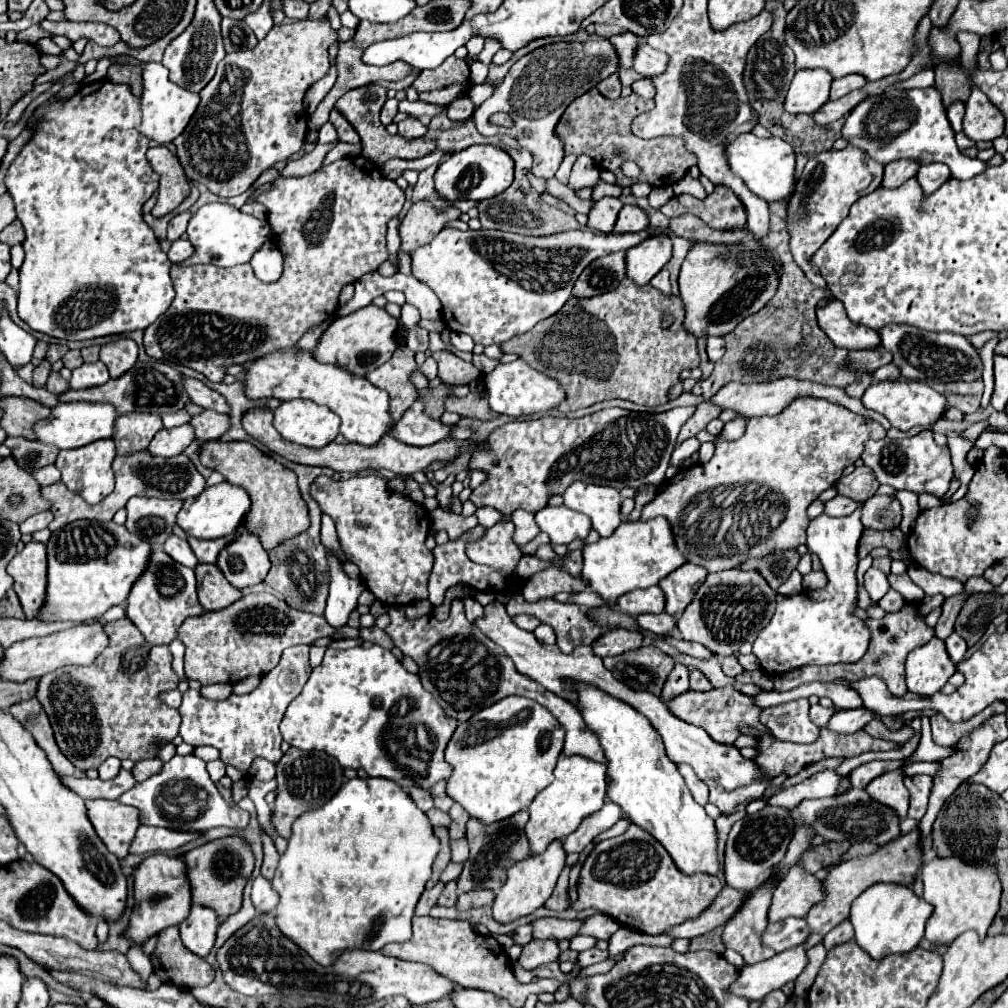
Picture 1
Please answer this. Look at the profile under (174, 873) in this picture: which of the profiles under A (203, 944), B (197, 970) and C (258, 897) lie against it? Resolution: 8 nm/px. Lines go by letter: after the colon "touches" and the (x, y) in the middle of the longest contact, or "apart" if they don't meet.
A: touches (187, 916)
B: touches (168, 927)
C: apart

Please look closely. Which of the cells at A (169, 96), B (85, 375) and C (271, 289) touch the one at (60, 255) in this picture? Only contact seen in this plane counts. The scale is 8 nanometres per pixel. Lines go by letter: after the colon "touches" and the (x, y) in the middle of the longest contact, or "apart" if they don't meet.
A: touches (139, 121)
B: apart
C: touches (172, 301)

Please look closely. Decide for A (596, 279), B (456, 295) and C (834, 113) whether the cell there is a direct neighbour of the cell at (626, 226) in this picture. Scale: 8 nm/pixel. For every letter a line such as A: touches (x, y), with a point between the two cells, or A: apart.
A: apart
B: touches (630, 232)
C: apart

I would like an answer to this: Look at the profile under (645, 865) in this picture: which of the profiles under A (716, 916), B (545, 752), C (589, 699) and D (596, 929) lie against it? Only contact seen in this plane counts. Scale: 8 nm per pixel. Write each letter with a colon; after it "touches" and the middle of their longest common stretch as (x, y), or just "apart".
A: touches (700, 911)
B: apart
C: touches (669, 854)
D: touches (610, 917)

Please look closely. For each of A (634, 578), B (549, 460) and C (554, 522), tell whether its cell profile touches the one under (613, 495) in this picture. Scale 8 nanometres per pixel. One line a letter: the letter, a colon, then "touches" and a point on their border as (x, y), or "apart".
A: touches (614, 531)
B: touches (592, 484)
C: touches (580, 512)

